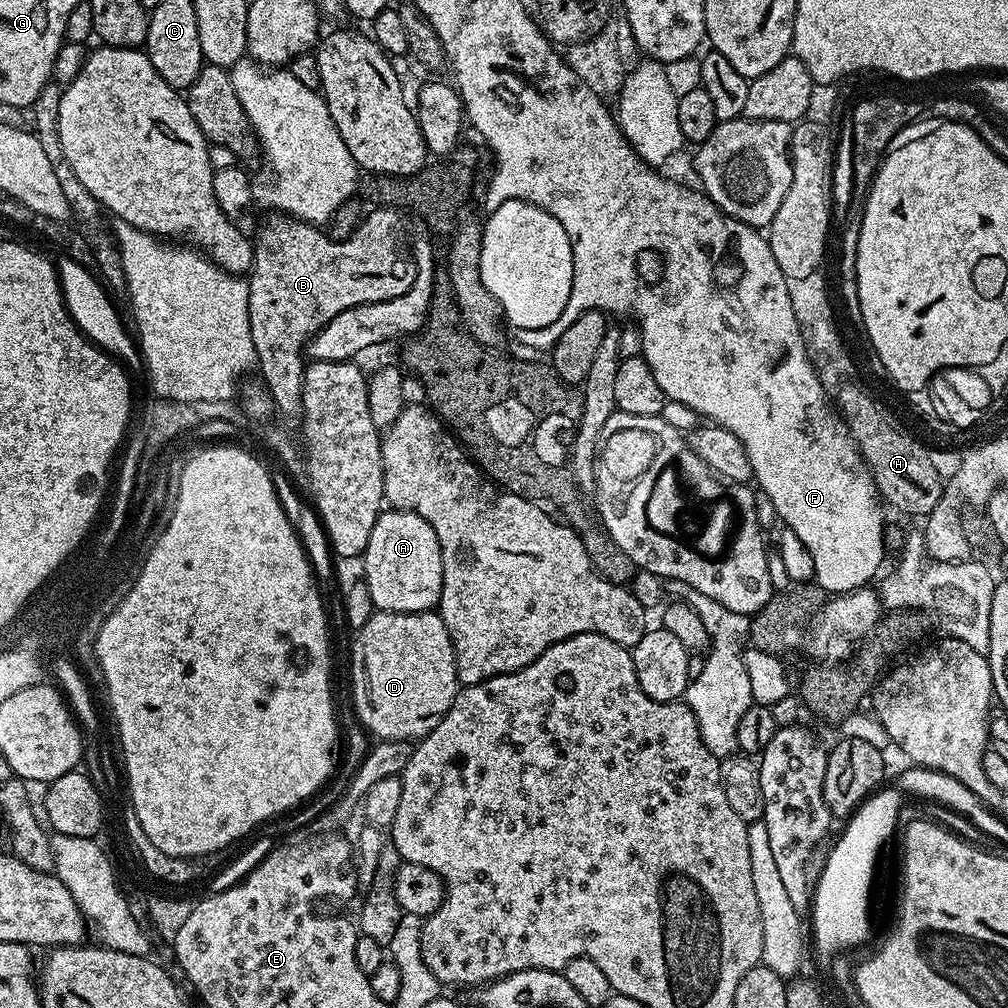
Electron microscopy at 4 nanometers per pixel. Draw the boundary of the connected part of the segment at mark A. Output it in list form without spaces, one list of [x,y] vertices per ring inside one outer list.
[[[399,510],[381,511],[378,522],[374,522],[374,530],[370,530],[370,542],[362,557],[365,576],[363,583],[370,590],[373,605],[381,612],[431,612],[439,605],[444,575],[442,574],[442,554],[438,546],[438,534],[434,534],[434,526],[413,512]]]

